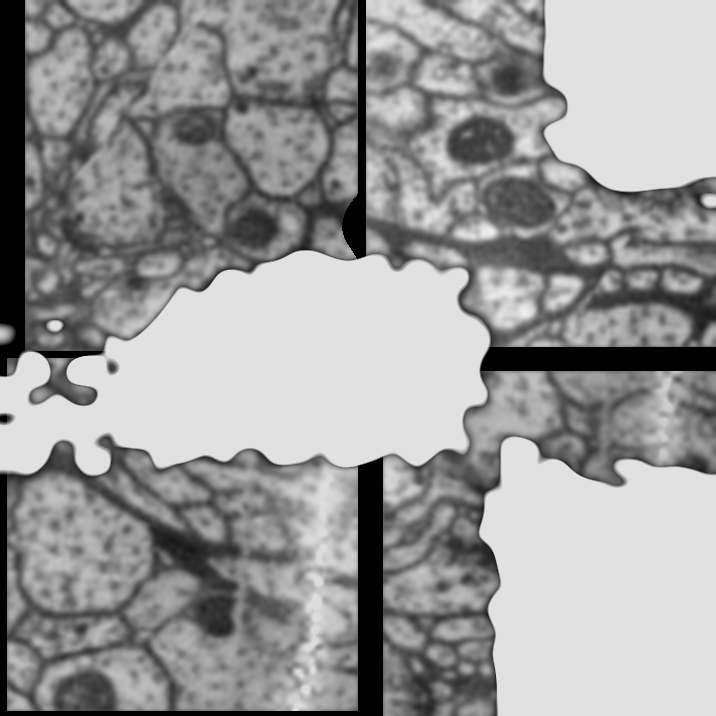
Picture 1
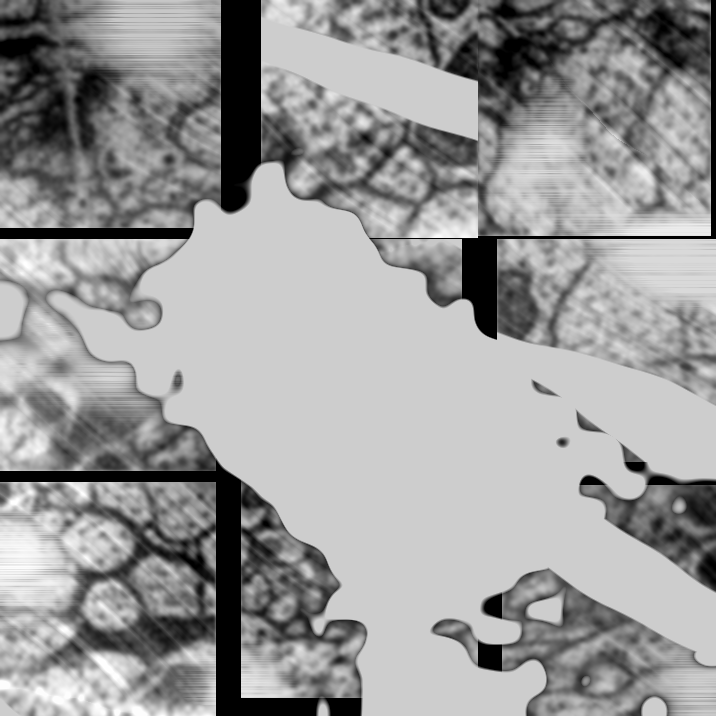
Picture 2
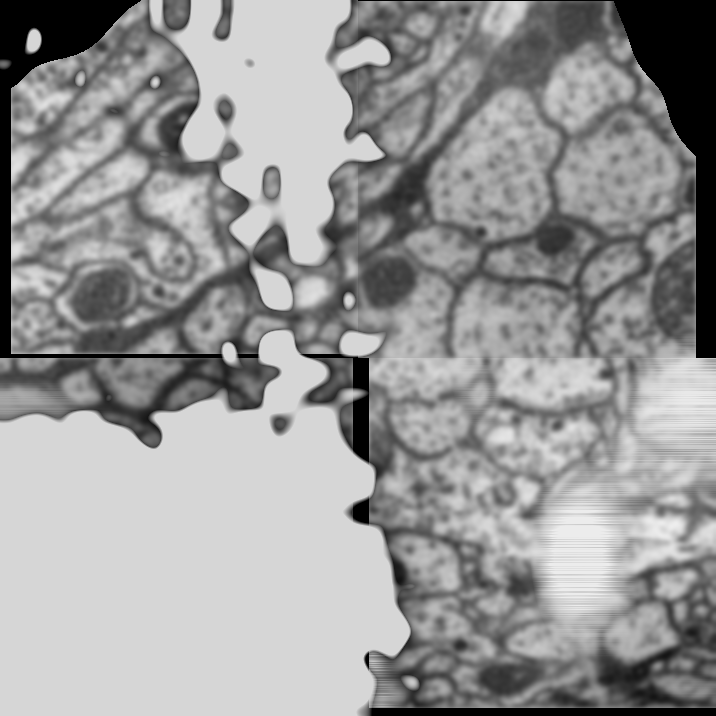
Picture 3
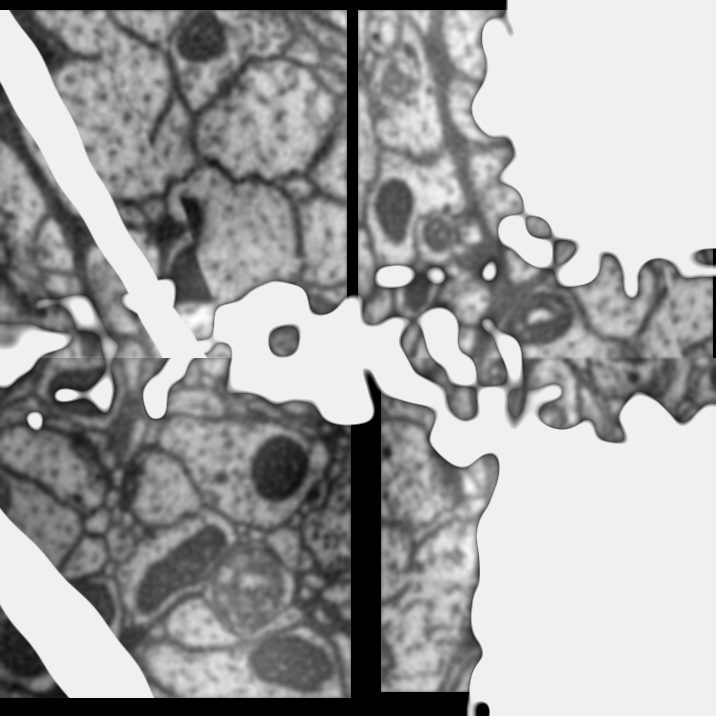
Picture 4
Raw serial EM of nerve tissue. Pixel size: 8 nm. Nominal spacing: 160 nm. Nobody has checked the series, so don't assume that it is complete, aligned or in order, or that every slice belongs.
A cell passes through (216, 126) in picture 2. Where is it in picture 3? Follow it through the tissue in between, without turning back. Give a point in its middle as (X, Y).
(405, 565)

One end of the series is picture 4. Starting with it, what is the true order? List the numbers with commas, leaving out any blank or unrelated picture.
4, 3, 1, 2

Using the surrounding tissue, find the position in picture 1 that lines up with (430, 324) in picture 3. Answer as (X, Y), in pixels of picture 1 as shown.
(181, 662)

